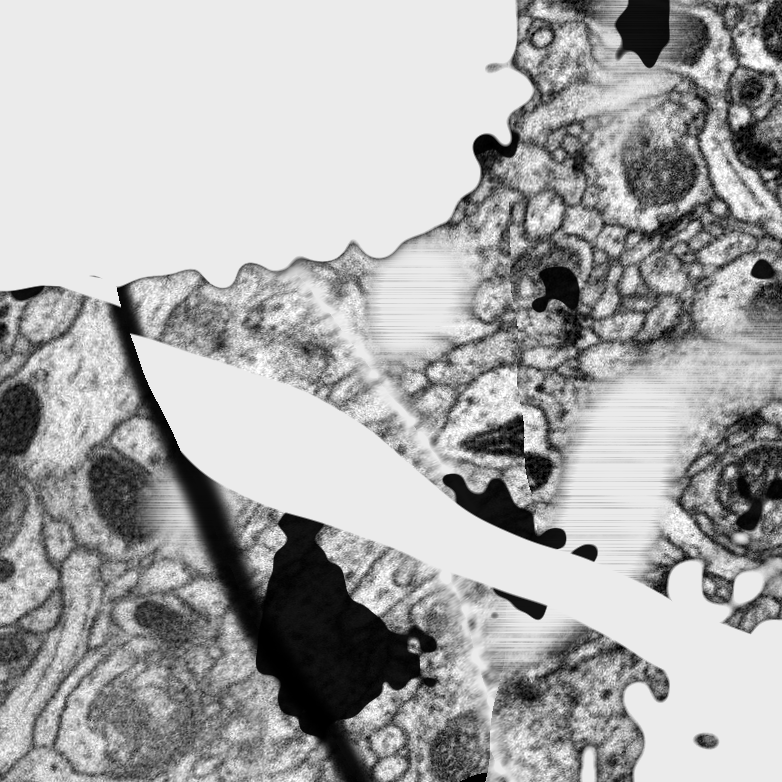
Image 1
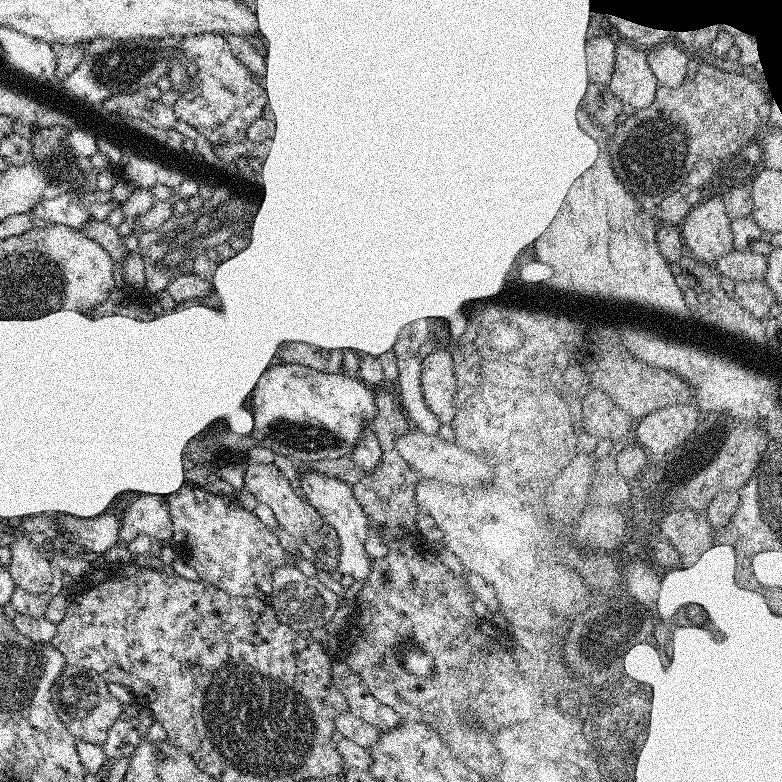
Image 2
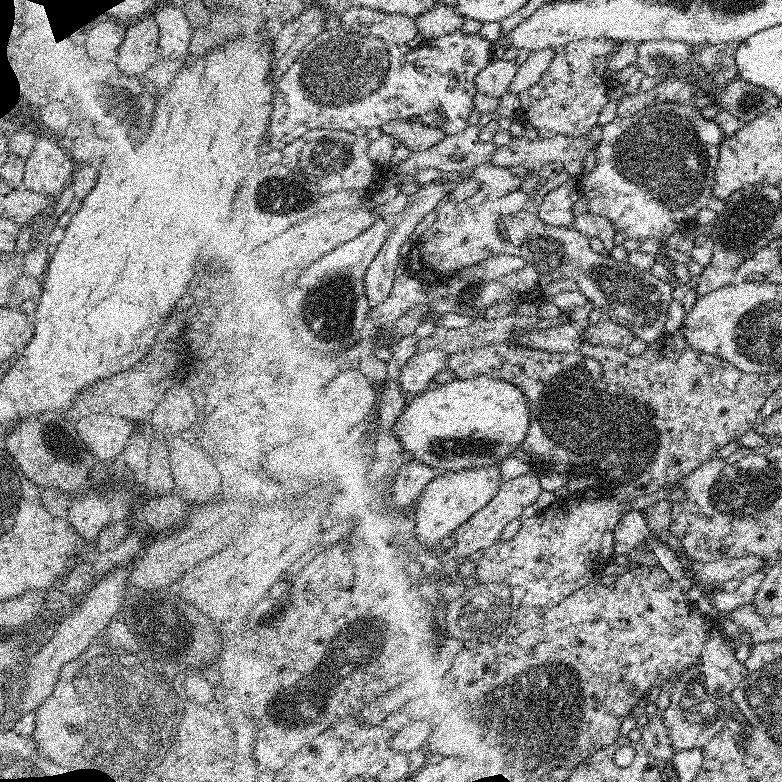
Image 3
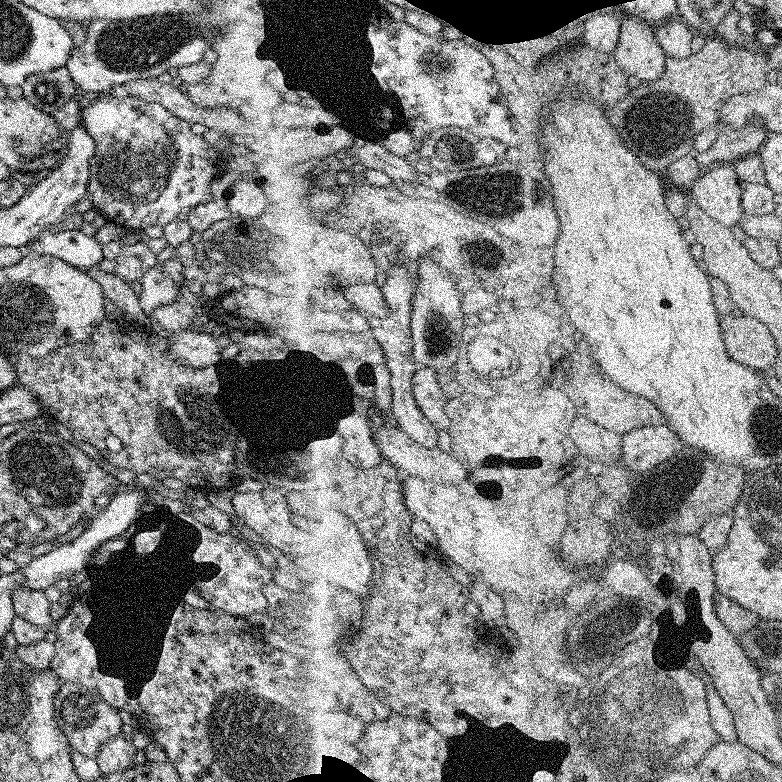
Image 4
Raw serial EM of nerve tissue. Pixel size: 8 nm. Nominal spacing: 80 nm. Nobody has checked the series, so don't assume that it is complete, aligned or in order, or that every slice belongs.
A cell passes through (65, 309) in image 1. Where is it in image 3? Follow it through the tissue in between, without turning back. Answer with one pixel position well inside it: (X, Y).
(6, 332)

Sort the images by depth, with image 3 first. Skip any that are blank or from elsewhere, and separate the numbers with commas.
3, 2, 4, 1

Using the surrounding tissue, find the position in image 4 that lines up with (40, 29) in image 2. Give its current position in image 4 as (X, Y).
(52, 11)

